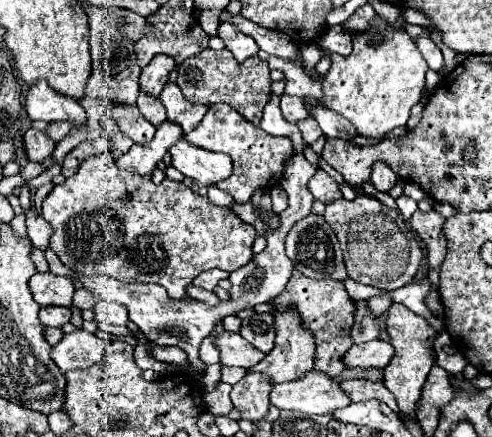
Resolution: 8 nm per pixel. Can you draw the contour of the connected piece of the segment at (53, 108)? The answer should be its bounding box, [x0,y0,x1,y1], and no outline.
[25,80,87,130]

